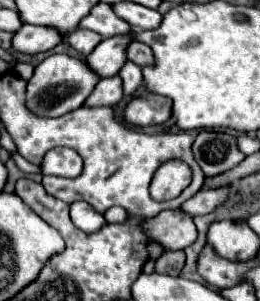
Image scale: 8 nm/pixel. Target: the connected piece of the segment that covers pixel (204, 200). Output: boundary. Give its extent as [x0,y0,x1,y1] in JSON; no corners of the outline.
[182,187,232,217]

